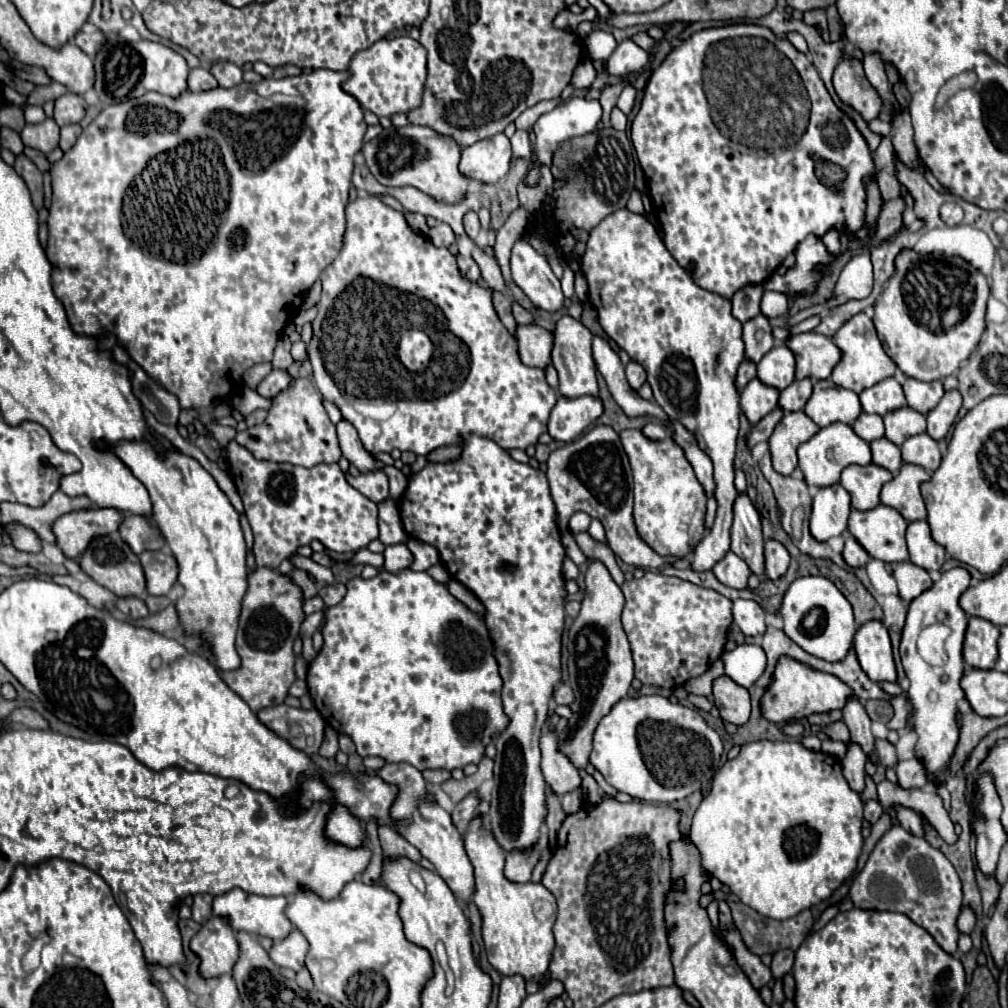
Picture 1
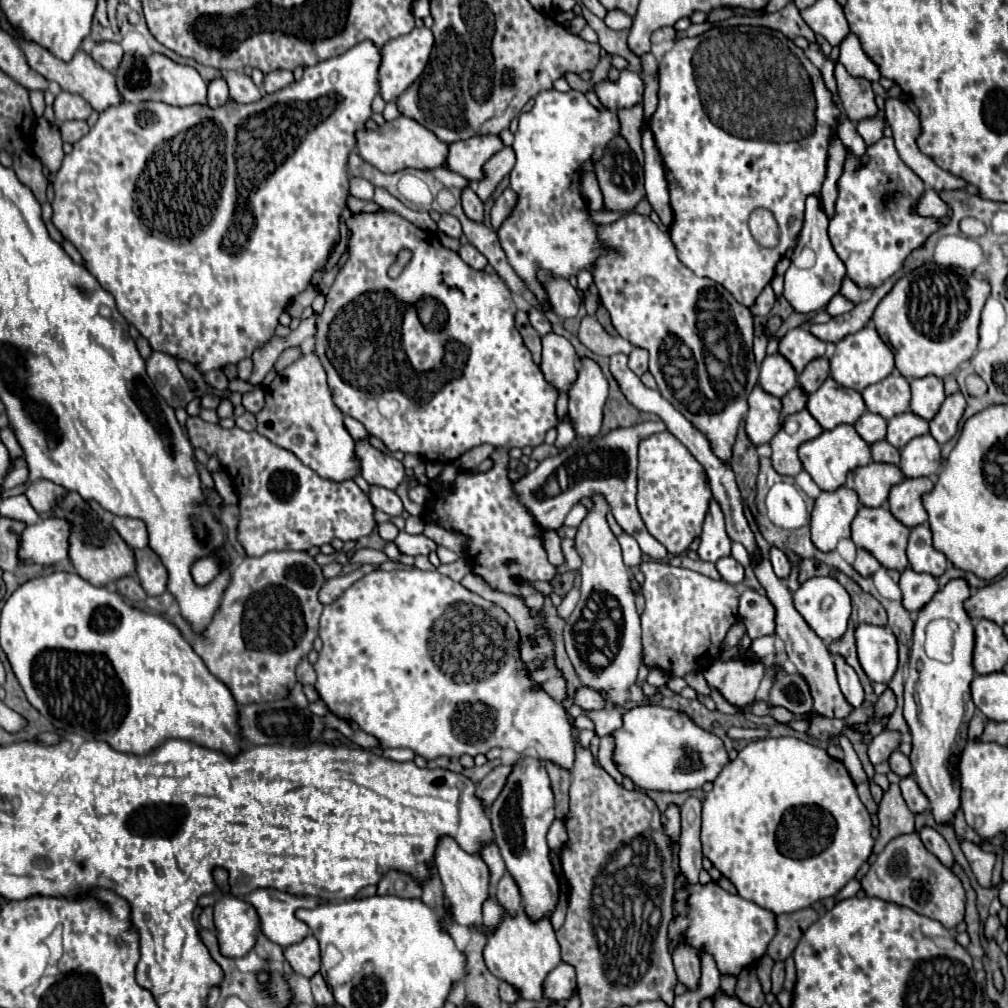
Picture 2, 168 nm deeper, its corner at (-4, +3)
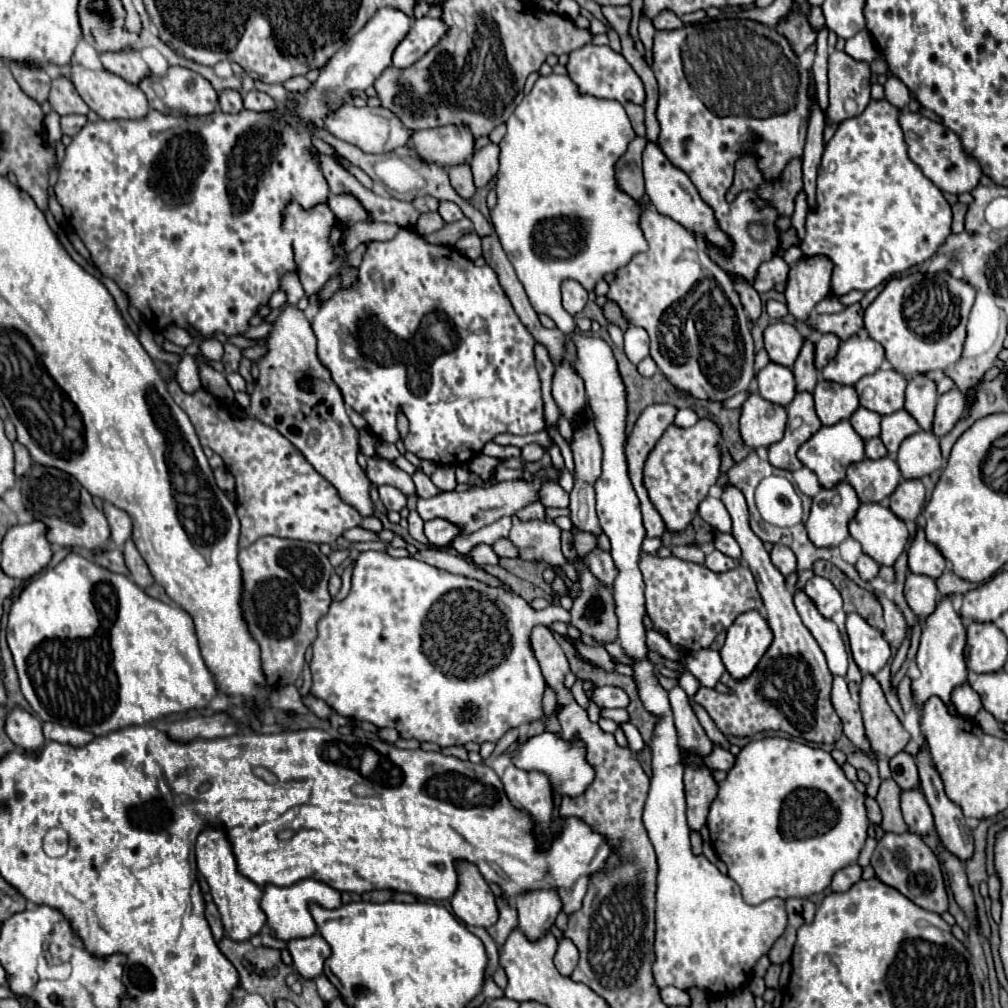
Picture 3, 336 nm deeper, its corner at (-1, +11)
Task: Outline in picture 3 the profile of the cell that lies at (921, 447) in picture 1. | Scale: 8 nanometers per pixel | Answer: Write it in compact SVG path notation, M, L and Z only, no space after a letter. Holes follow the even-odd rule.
M919 430L905 438L897 452L897 464L903 478L923 478L941 468L943 456L935 434Z

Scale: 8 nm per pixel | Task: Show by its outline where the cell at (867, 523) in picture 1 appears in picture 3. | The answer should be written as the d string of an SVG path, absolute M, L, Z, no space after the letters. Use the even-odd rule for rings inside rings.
M861 504L849 522L849 534L881 566L893 566L909 540L905 522L885 504Z

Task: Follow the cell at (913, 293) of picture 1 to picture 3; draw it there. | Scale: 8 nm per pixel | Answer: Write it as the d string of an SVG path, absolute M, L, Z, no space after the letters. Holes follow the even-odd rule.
M905 274L891 278L883 292L865 310L865 328L883 344L885 358L901 374L943 370L963 354L967 318L975 302L975 288L949 274Z

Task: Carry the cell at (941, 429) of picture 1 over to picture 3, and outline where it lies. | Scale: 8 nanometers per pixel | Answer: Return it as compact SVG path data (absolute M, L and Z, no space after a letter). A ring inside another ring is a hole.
M957 388L941 394L935 410L933 434L937 438L945 436L955 426L955 422L963 416L963 408L965 408L965 396Z

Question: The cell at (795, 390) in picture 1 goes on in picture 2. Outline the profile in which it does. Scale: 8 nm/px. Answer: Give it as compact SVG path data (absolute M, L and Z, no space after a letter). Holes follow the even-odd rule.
M816 358L812 360L804 372L798 376L798 386L806 392L806 394L812 394L820 388L820 384L828 378L828 370L830 370L830 362L828 358Z

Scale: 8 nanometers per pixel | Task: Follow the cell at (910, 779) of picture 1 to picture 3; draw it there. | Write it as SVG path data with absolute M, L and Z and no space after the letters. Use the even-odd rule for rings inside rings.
M917 788L903 790L901 792L901 810L903 810L903 818L909 824L911 832L929 834L935 828L931 808L929 808L925 796L921 794L921 790L917 790Z

